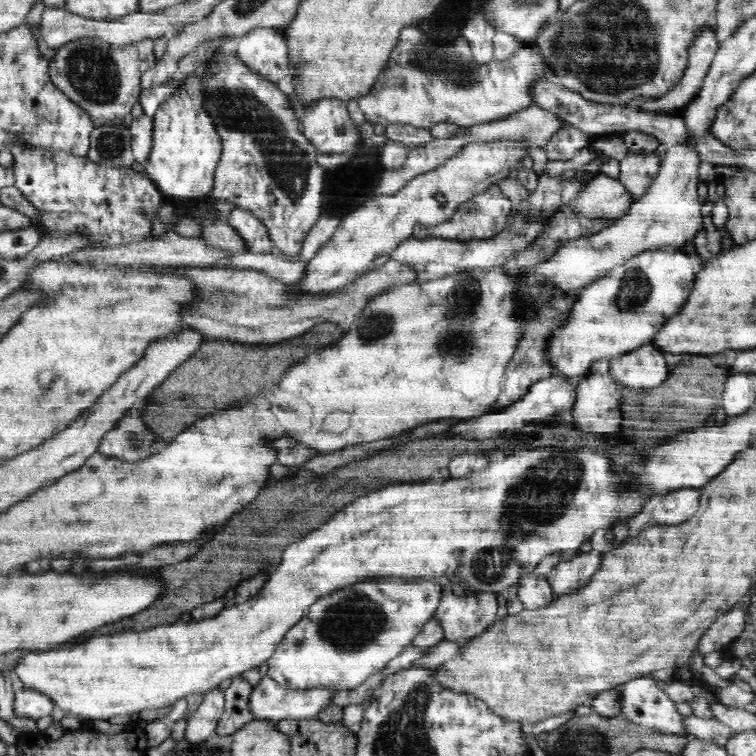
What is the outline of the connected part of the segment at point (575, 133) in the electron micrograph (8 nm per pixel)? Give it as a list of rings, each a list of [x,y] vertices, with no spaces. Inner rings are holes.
[[[572,125],[560,127],[547,142],[544,150],[548,160],[570,160],[585,147],[588,137],[585,132]]]

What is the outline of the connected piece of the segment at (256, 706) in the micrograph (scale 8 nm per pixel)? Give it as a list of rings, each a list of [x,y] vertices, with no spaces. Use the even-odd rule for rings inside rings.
[[[264,677],[252,689],[249,696],[248,709],[251,710],[253,718],[256,719],[272,719],[272,721],[278,722],[286,719],[314,719],[322,708],[326,708],[329,704],[332,704],[333,694],[336,691],[338,690],[332,689],[332,687],[312,688],[308,690],[286,689],[270,677]]]

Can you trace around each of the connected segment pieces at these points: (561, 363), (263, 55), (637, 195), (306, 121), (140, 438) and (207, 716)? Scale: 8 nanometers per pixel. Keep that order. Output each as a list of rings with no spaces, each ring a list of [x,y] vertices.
[[[656,249],[630,257],[630,260],[626,260],[622,266],[609,270],[606,276],[601,276],[588,284],[580,292],[568,322],[560,326],[558,330],[554,330],[554,336],[550,338],[548,347],[550,347],[550,357],[554,361],[554,367],[556,367],[556,374],[565,378],[572,378],[572,376],[582,378],[586,376],[590,366],[596,362],[614,359],[652,342],[653,336],[663,322],[686,305],[690,298],[695,274],[703,267],[703,264],[698,254],[684,256],[680,250],[664,252],[664,250]]]
[[[255,28],[239,37],[235,47],[240,61],[274,84],[290,73],[288,45],[281,30]]]
[[[628,151],[620,161],[618,179],[631,194],[631,198],[639,201],[657,177],[660,165],[662,159],[658,159],[655,151],[650,151],[649,154],[634,154]]]
[[[320,100],[312,106],[306,108],[306,113],[300,116],[302,133],[308,140],[316,147],[318,154],[338,154],[343,152],[350,152],[358,148],[362,138],[359,133],[359,128],[354,124],[354,121],[349,115],[347,105],[341,104],[338,100]]]
[[[136,407],[119,418],[116,428],[104,434],[97,452],[100,455],[117,456],[122,460],[136,462],[158,452],[163,444],[157,434],[152,434],[144,423],[137,420]]]
[[[214,687],[203,693],[202,704],[188,716],[184,739],[188,742],[204,742],[215,734],[218,721],[225,708],[224,693]]]

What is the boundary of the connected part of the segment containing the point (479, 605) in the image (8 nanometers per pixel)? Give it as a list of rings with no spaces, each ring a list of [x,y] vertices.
[[[448,590],[432,618],[440,623],[444,641],[465,641],[482,634],[494,624],[497,610],[494,591],[476,591],[471,596],[457,596]]]

